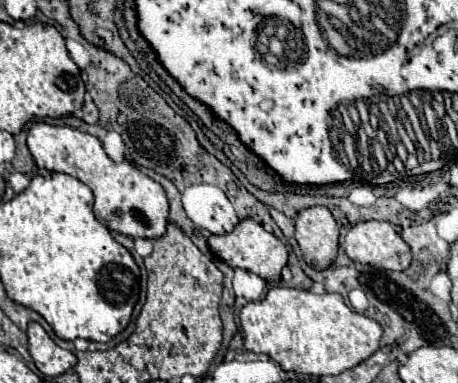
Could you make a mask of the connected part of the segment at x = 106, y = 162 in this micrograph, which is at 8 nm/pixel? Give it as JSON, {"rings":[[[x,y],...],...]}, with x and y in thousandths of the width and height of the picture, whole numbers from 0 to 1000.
{"rings":[[[79,319],[61,339],[57,371],[83,439],[153,454],[179,470],[205,501],[205,554],[240,601],[258,601],[284,621],[345,621],[362,606],[367,522],[354,486],[310,454],[293,428],[258,428],[240,418],[210,355],[183,350],[153,329]]]}

